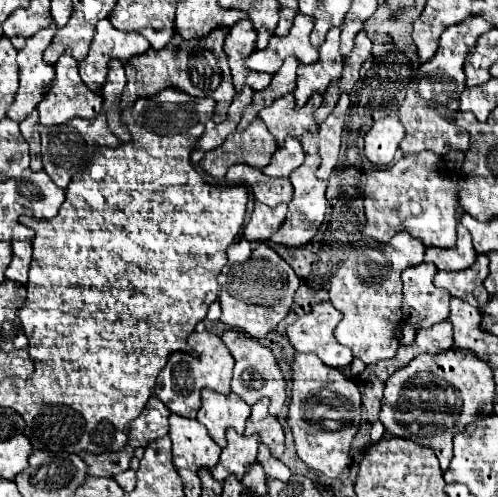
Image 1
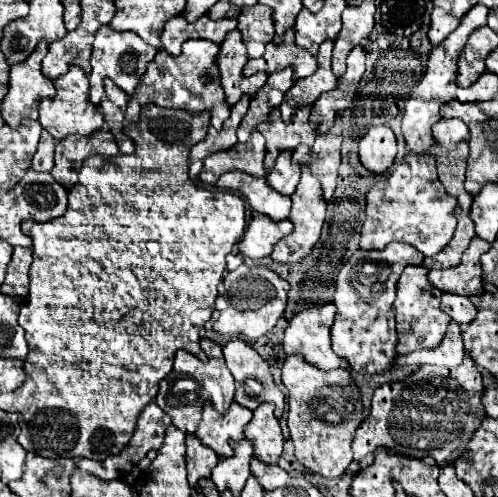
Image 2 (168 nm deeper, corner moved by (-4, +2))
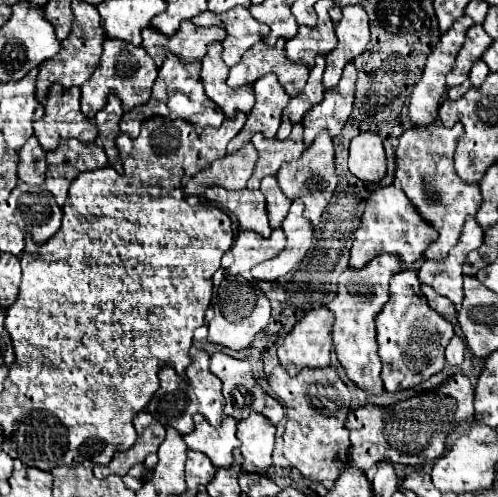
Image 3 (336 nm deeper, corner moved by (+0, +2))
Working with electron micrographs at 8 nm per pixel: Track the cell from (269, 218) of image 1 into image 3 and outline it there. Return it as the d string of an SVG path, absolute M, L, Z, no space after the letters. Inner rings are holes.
M280 227L274 229L270 237L262 237L252 229L240 231L232 249L230 249L234 255L234 263L228 269L228 273L242 275L244 271L250 271L254 265L274 257L284 247L286 247L286 235Z

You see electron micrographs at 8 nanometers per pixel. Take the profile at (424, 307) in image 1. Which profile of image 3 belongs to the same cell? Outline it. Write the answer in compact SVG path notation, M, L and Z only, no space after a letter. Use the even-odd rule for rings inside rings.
M406 269L390 279L390 301L376 317L378 355L384 363L382 381L388 391L414 387L444 367L444 349L454 335L452 323L434 313L424 297L416 269Z

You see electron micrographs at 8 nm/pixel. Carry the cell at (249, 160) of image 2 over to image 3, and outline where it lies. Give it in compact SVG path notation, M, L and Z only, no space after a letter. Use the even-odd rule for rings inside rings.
M248 141L234 155L226 155L210 163L206 169L198 171L184 187L184 193L202 197L210 185L222 185L226 189L244 189L252 175L256 159L258 159L258 151Z

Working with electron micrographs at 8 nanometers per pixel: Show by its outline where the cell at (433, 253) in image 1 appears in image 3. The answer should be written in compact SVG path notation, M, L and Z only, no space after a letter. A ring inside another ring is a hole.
M436 121L426 129L406 129L396 147L396 179L400 179L402 189L410 197L410 201L418 205L422 217L426 217L440 233L438 241L434 241L434 245L430 245L430 249L426 249L424 253L424 259L432 261L442 261L446 257L446 253L458 243L458 233L462 231L466 217L476 215L478 207L482 205L478 185L466 185L464 181L458 181L454 173L454 135L458 135L456 129L446 129L440 121ZM440 153L444 153L446 157L442 157Z

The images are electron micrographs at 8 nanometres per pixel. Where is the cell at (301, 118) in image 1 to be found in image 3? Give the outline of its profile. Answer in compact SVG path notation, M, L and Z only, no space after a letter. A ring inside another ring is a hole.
M296 123L290 137L284 139L284 141L280 141L276 137L266 139L262 133L256 133L252 137L252 143L258 149L258 163L256 163L254 173L252 173L250 181L248 181L248 189L254 189L254 187L258 189L262 177L278 173L278 169L280 169L280 165L284 161L298 159L304 153L306 145L302 141L302 129L304 127L300 123Z

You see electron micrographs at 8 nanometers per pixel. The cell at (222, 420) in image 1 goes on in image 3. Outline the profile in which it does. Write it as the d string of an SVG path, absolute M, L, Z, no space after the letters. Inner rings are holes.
M200 413L194 415L194 431L184 435L190 449L210 457L214 467L230 467L234 463L234 449L240 447L236 437L236 419L224 417L218 427L210 425Z

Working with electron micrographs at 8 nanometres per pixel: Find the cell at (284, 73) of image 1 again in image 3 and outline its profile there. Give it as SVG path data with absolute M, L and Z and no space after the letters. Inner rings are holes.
M272 73L264 75L254 83L254 93L256 93L256 103L248 113L242 131L228 143L228 153L236 153L258 131L264 133L264 137L274 137L280 127L280 113L290 101L290 97L282 89L278 79Z

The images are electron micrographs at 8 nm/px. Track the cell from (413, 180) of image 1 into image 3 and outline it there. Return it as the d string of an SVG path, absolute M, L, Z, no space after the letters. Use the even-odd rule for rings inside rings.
M392 183L388 187L374 189L368 195L360 227L354 235L354 245L350 249L350 265L360 269L366 265L366 261L374 259L380 253L398 253L404 263L414 263L436 239L438 231L422 219L416 205L406 197L402 187L398 183Z

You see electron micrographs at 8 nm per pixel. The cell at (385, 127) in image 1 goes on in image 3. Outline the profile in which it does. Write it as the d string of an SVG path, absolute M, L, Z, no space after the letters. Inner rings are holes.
M366 131L350 141L348 169L362 181L378 183L386 175L386 153L378 133Z

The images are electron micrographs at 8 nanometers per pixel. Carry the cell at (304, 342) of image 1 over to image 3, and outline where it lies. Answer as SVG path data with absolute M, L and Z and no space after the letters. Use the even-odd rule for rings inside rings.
M326 307L312 309L304 313L302 319L286 333L284 343L278 347L278 359L294 375L304 365L308 367L328 367L332 337L330 329L334 315Z

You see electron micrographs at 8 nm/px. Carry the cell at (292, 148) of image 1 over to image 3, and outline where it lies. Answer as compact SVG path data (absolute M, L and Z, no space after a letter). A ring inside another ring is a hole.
M268 175L262 179L262 185L260 185L264 197L266 197L266 203L268 203L268 209L270 209L270 225L272 229L280 227L292 201L282 193L282 189L278 187L278 181L276 181L276 175Z

